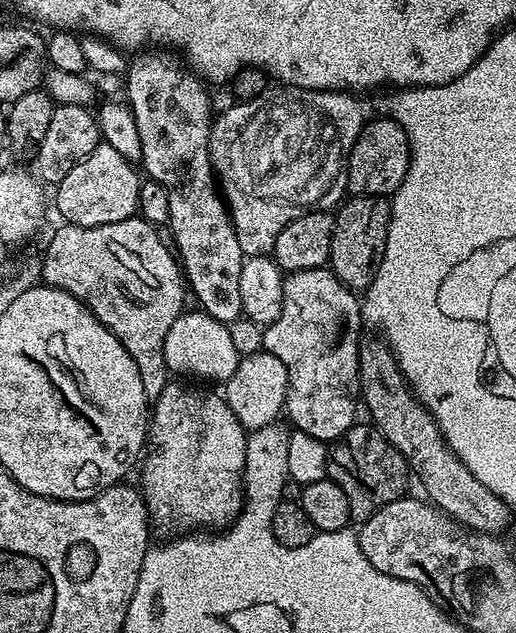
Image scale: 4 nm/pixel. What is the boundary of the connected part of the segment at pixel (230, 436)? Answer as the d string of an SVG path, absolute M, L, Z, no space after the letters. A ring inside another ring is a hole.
M169 381L165 390L154 399L150 410L146 453L142 458L144 504L151 525L155 529L157 526L164 534L172 534L168 536L181 532L220 532L231 526L244 509L244 461L248 434L219 393L179 386L176 382L179 381Z

